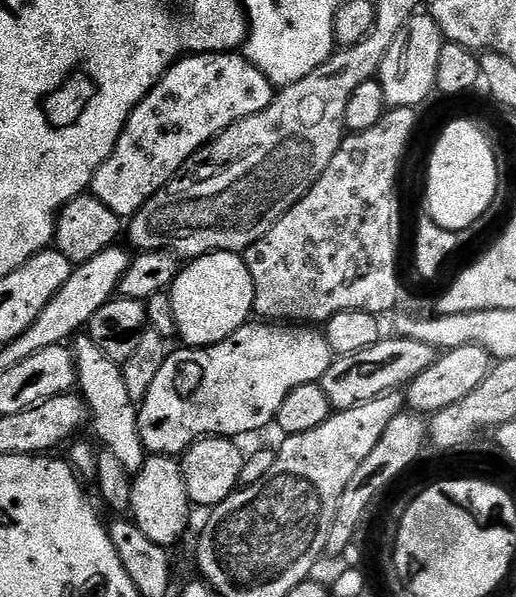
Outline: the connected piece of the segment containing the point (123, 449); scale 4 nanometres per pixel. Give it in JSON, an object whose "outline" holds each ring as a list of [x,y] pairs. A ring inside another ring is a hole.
{"outline":[[[88,334],[79,335],[73,341],[72,351],[78,370],[76,388],[86,401],[89,423],[92,428],[94,424],[94,432],[98,435],[97,443],[102,443],[101,447],[111,452],[124,465],[124,470],[138,473],[146,464],[148,453],[138,433],[139,405],[134,404],[128,394],[119,361],[108,358]]]}

